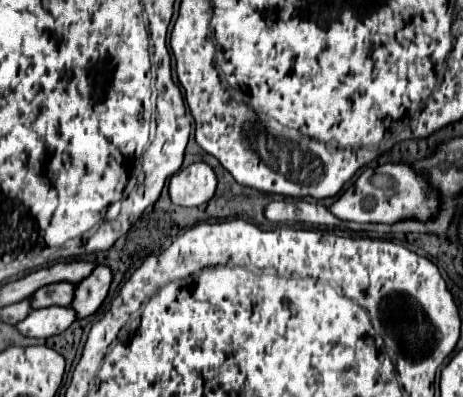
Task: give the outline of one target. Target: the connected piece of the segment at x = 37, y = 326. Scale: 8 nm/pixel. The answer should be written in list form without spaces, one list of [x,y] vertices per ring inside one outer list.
[[[50,306],[42,310],[32,310],[22,322],[16,324],[16,328],[22,336],[28,338],[50,338],[64,332],[74,320],[76,312],[72,308]]]

